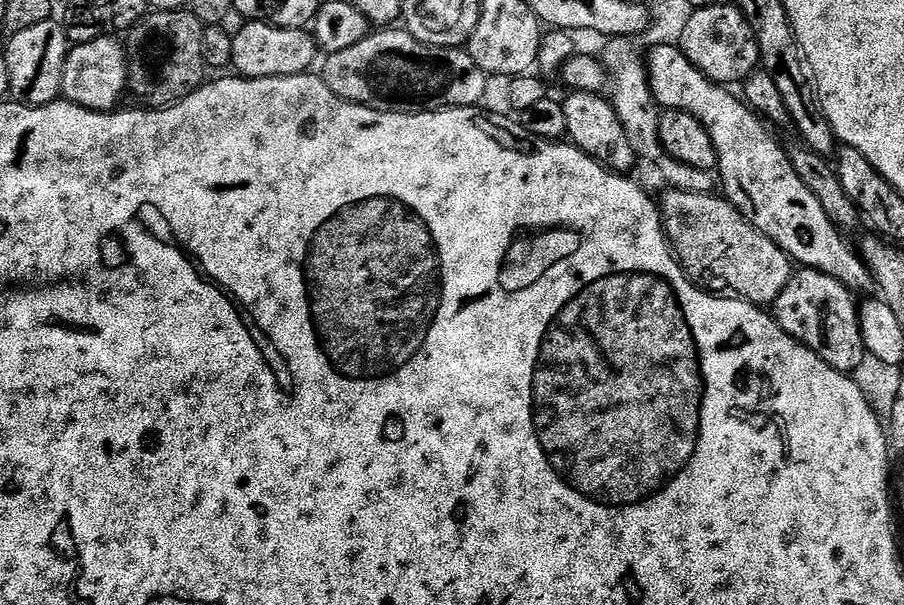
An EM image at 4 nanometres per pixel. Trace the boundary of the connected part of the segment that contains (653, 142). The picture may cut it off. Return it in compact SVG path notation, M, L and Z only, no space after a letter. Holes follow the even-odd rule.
M630 60L624 62L607 62L604 64L608 74L608 91L610 90L610 102L615 111L622 110L624 114L619 114L620 123L623 126L625 134L629 139L631 148L636 155L634 167L634 179L641 189L649 194L658 194L666 189L680 189L680 181L686 178L686 169L688 166L681 164L665 150L664 144L660 140L660 112L655 100L652 97L651 87L648 82L647 67L645 63L636 64ZM628 96L644 96L644 100L626 100Z

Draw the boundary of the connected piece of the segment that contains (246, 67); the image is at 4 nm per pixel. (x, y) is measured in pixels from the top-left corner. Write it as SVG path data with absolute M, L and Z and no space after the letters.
M260 20L241 23L232 40L232 64L237 73L250 78L278 78L297 76L311 69L318 57L318 49L311 31L304 28L275 28Z

